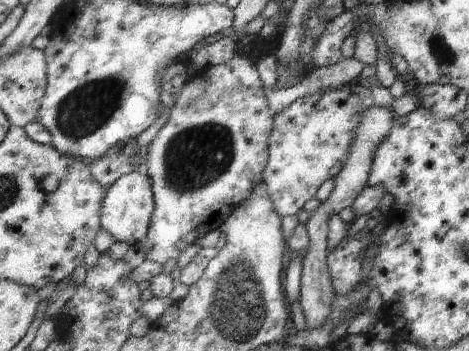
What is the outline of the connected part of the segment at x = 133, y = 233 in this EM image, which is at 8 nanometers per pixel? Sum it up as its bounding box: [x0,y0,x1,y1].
[101,170,155,245]

